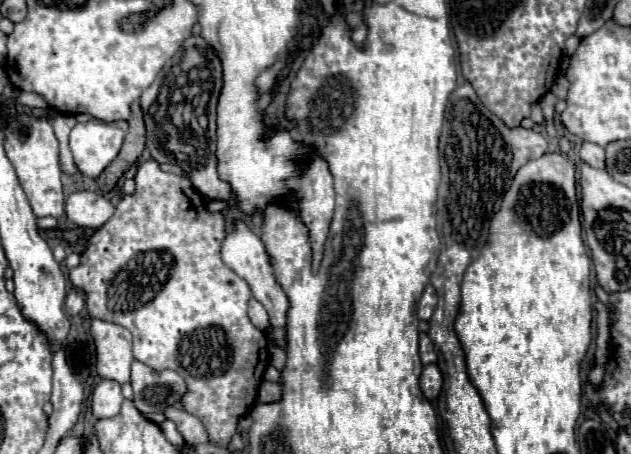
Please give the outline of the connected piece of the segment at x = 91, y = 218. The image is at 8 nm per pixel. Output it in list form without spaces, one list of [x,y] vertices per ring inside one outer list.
[[[80,190],[68,196],[66,216],[70,222],[82,228],[100,228],[114,214],[112,202],[104,194],[92,190]]]

